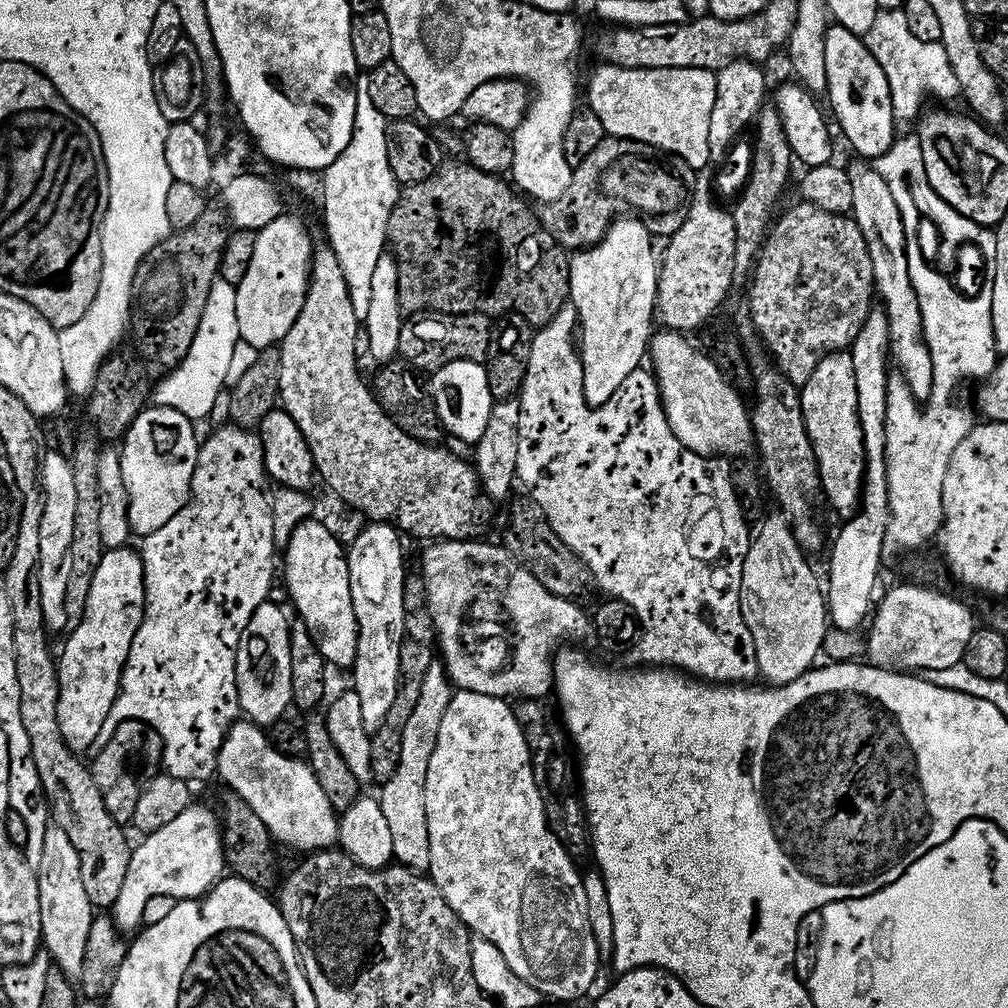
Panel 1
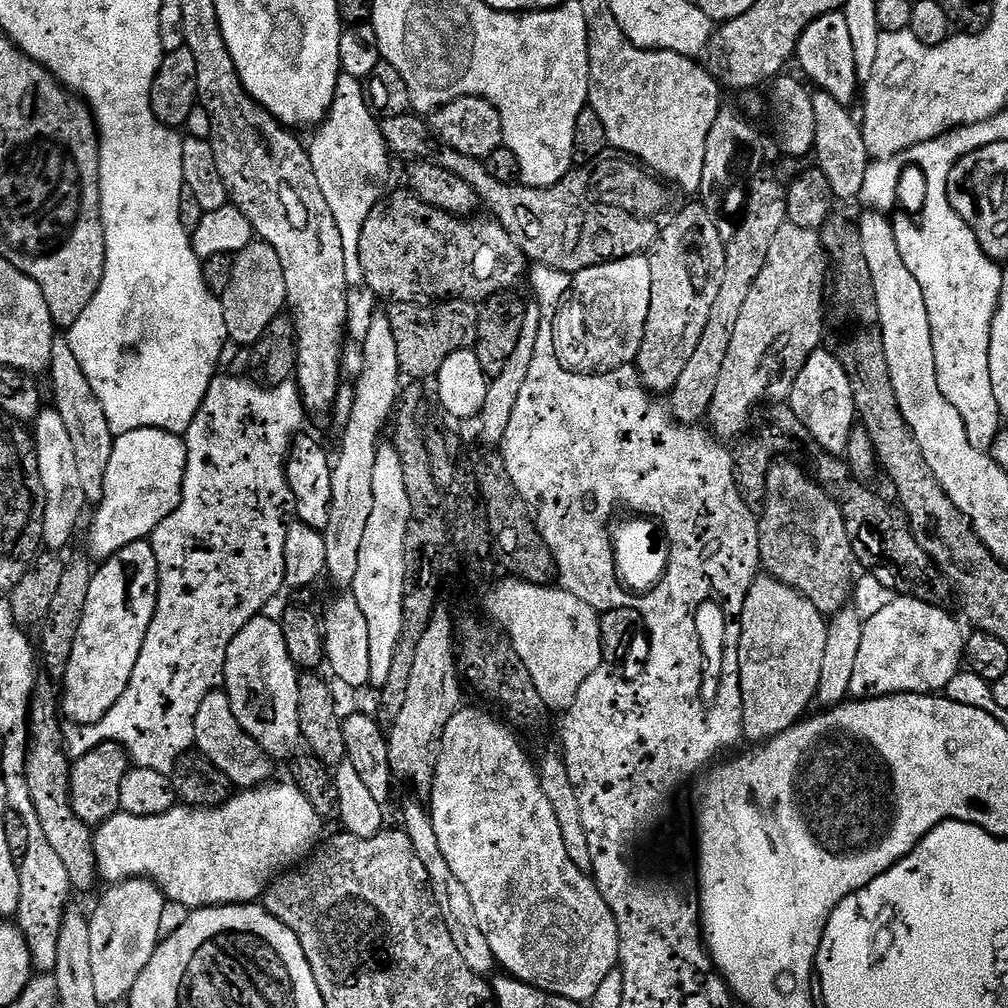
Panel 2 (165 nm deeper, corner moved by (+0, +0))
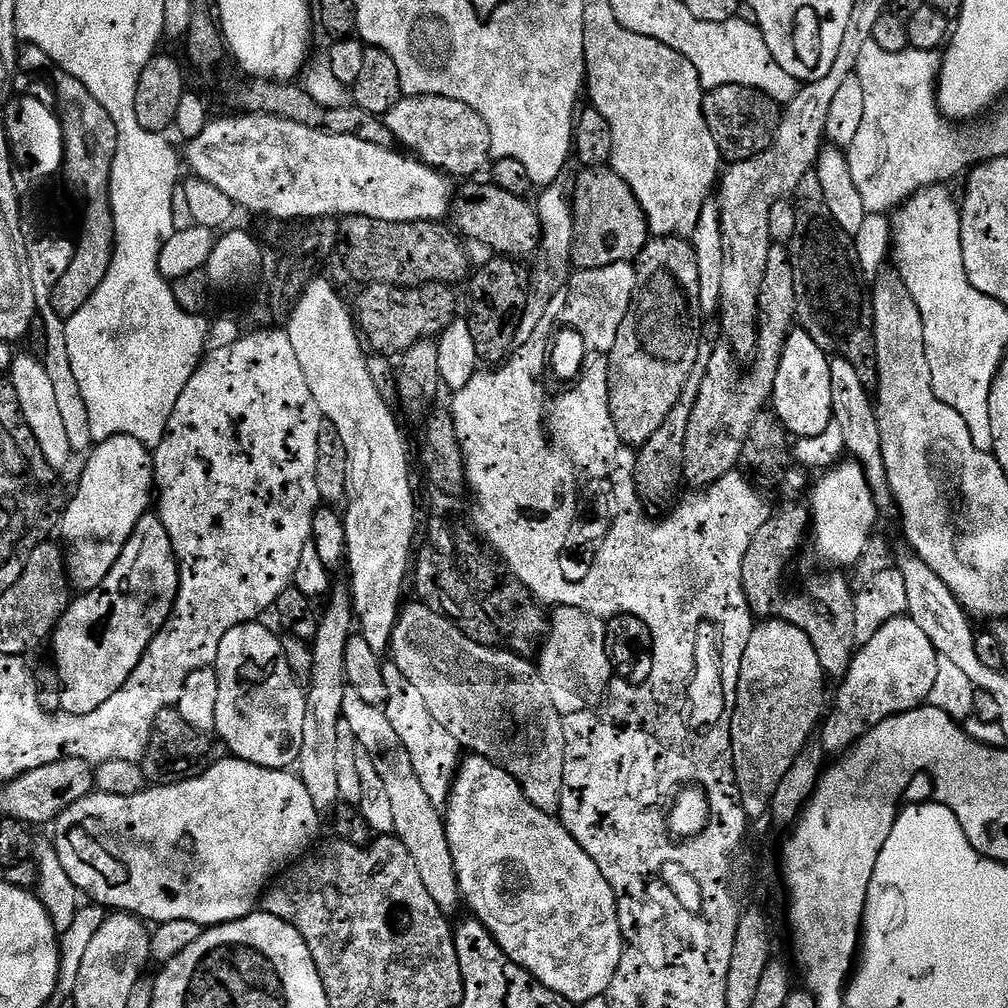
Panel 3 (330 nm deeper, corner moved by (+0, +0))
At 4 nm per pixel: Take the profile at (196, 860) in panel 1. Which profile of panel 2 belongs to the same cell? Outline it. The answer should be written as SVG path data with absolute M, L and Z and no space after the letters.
M147 878L121 880L111 885L109 892L96 904L88 916L90 926L90 967L94 969L94 994L101 1006L111 1006L124 1000L132 991L138 974L146 968L162 937L158 925L166 897L160 887Z

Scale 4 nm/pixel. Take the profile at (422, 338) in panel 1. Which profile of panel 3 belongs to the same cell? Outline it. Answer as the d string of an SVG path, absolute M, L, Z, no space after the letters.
M369 284L363 291L360 301L354 304L358 328L380 354L403 354L418 342L439 338L458 319L455 291L446 284L420 284L416 288Z

